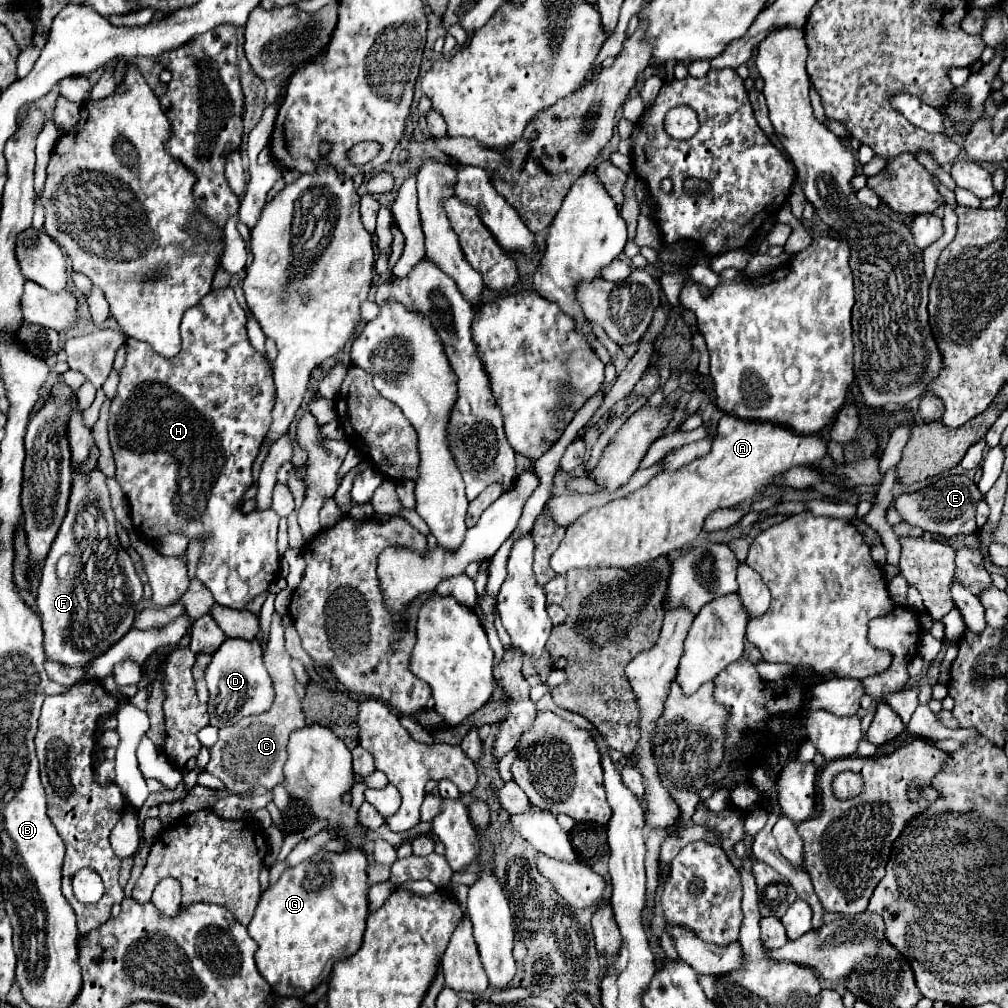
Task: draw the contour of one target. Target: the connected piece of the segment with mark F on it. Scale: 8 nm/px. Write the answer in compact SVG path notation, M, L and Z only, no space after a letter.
M77 403L73 415L69 415L67 435L73 467L69 509L45 559L41 587L37 589L37 607L45 621L45 655L69 667L85 667L91 659L117 643L133 627L135 607L143 597L143 585L133 561L117 537L109 489L105 485L107 477L99 467L89 471L89 479L77 475L77 467L89 459L89 451L95 445L93 429L83 423L83 413L85 409Z

